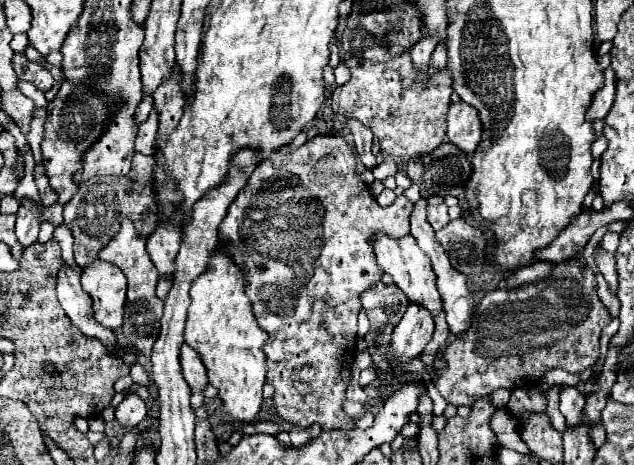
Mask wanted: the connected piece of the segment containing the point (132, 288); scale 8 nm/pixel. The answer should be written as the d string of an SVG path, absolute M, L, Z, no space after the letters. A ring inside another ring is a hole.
M130 219L122 221L122 227L118 235L108 243L100 255L102 261L112 263L120 267L128 279L128 297L126 297L126 307L124 307L124 323L122 323L122 333L130 341L132 349L146 357L152 351L152 345L156 343L156 335L160 335L160 319L162 319L162 299L156 297L156 281L158 281L158 271L146 253L146 239L138 237L134 225Z

